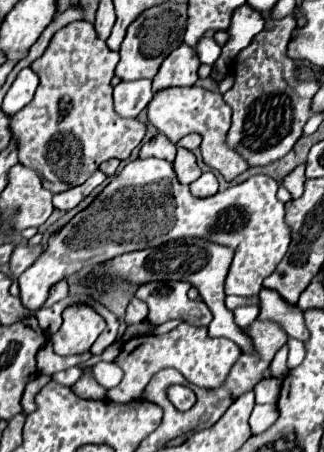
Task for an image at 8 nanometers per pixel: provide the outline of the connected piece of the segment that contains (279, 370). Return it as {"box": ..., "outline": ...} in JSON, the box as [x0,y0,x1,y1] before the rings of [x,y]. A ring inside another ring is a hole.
{"box":[269,345,288,378],"outline":[[[284,345],[275,354],[269,369],[273,377],[282,378],[288,373],[287,368],[288,346]]]}

